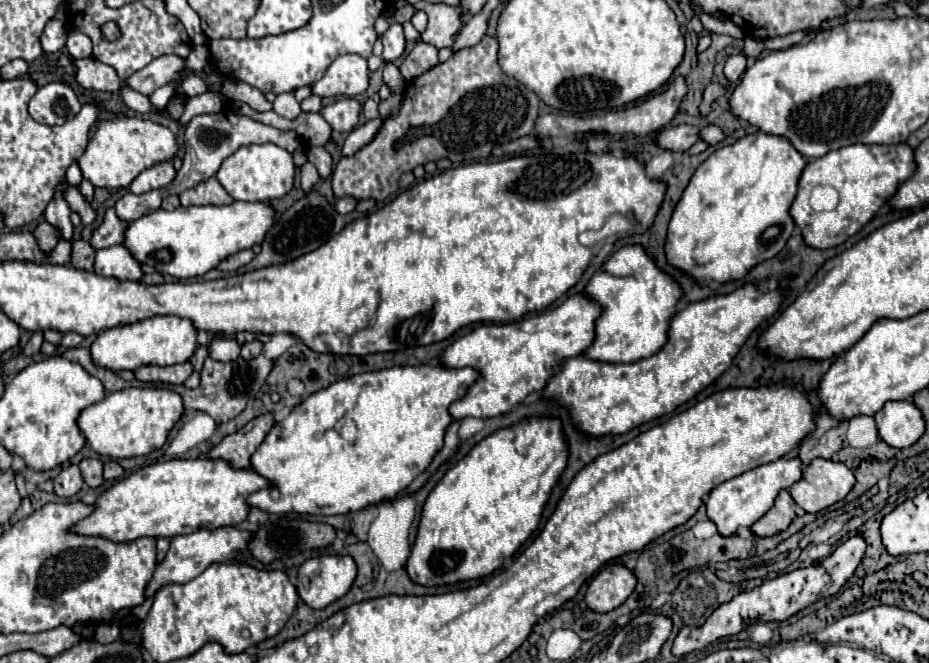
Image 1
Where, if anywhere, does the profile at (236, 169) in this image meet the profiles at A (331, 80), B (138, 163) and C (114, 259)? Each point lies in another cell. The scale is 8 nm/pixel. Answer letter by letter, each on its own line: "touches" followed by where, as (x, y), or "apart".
A: apart
B: apart
C: apart

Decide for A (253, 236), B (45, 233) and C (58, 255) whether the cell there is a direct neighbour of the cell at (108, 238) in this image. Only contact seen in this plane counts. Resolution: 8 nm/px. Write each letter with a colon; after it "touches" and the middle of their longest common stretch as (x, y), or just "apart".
A: touches (126, 233)
B: apart
C: apart

